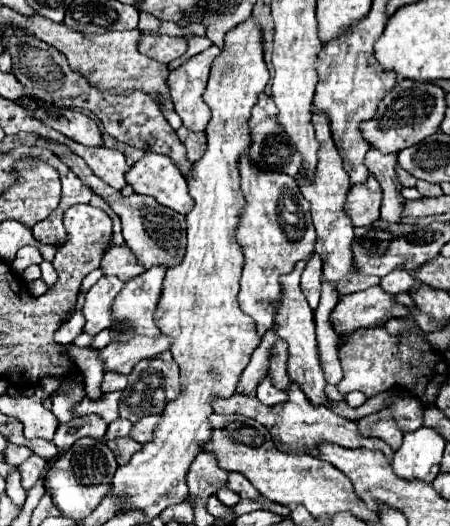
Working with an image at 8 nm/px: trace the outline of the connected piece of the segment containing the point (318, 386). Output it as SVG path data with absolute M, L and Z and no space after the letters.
M305 260L297 262L293 272L281 276L281 300L279 300L279 310L277 316L273 320L273 324L277 326L277 336L281 340L287 342L287 350L289 350L289 360L287 360L287 374L289 378L305 392L305 396L309 398L311 404L325 404L327 396L323 392L325 388L325 378L323 378L323 370L319 364L319 356L317 356L317 340L315 340L315 318L313 318L313 310L309 308L301 288L299 288L299 278L301 272L305 268Z

